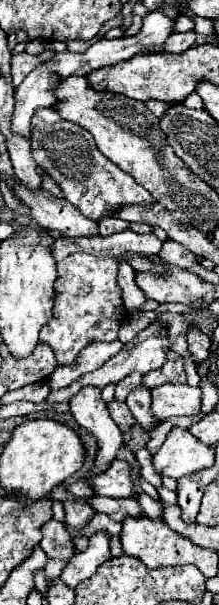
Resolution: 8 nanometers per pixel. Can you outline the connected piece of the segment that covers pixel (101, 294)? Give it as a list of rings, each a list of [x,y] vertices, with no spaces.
[[[72,253],[56,263],[58,279],[54,283],[54,317],[40,331],[40,343],[52,347],[58,365],[74,365],[78,353],[94,341],[114,341],[120,325],[128,319],[118,287],[118,261],[114,257],[98,259],[88,253]]]

